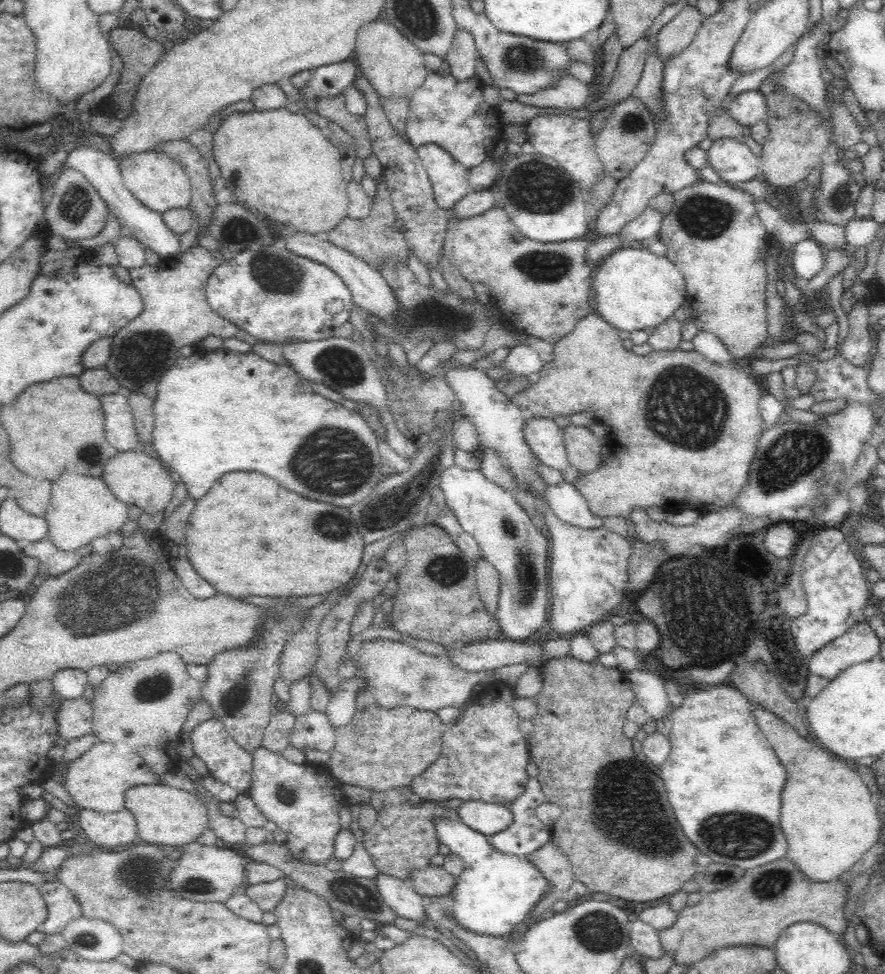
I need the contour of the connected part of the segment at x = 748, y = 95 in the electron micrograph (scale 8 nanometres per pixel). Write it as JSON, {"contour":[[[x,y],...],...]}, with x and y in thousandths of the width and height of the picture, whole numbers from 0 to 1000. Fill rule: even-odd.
{"contour":[[[847,92],[827,101],[824,115],[831,125],[838,130],[850,130],[850,127],[867,122],[868,108],[861,95]]]}

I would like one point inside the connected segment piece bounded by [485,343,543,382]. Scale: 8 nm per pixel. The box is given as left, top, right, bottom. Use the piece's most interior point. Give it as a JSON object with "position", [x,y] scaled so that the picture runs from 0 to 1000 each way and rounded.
{"position":[590,370]}

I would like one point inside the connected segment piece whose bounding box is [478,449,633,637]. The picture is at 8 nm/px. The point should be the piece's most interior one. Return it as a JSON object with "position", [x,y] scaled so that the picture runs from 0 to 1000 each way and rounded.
{"position":[664,583]}

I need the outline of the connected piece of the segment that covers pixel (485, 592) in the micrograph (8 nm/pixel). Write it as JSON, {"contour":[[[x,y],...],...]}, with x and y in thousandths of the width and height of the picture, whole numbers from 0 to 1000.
{"contour":[[[542,571],[538,575],[537,589],[542,617],[545,617],[551,629],[560,632],[565,611],[564,588],[554,577],[547,574],[547,571]]]}

